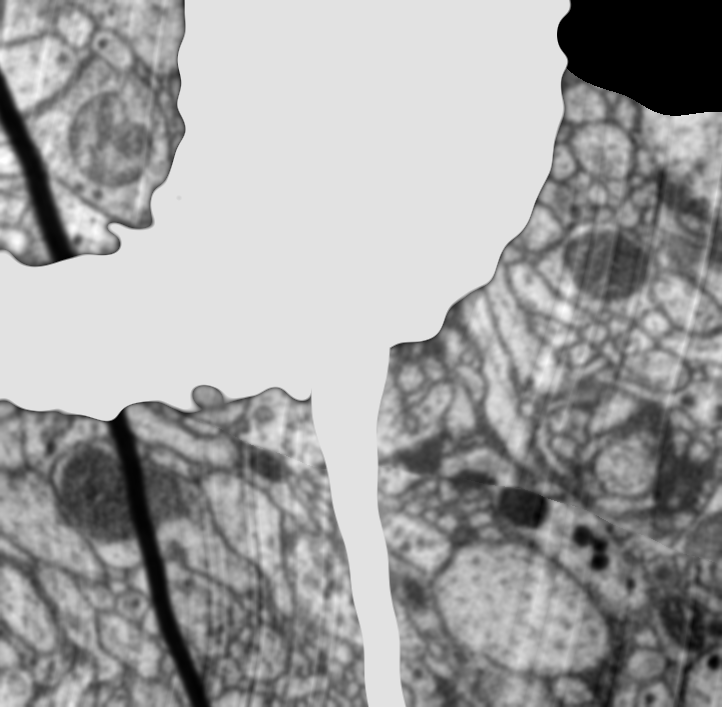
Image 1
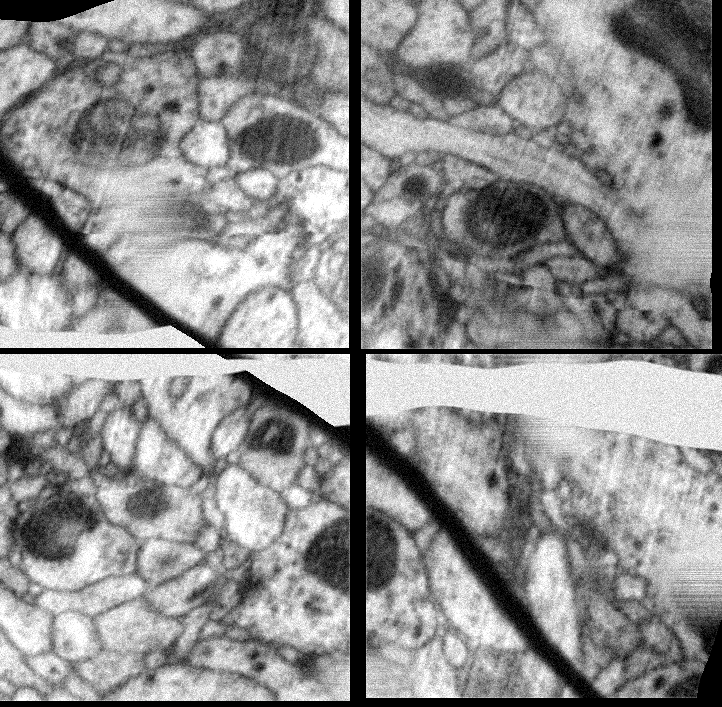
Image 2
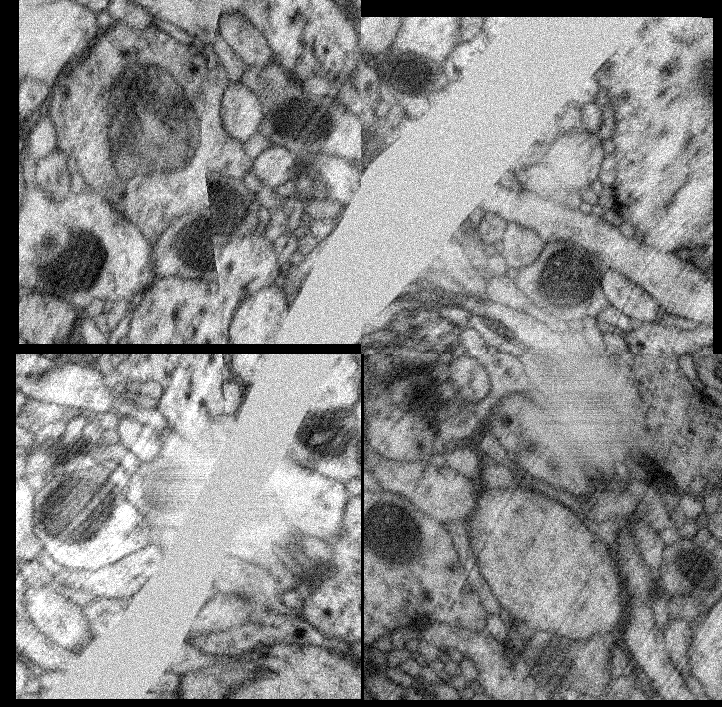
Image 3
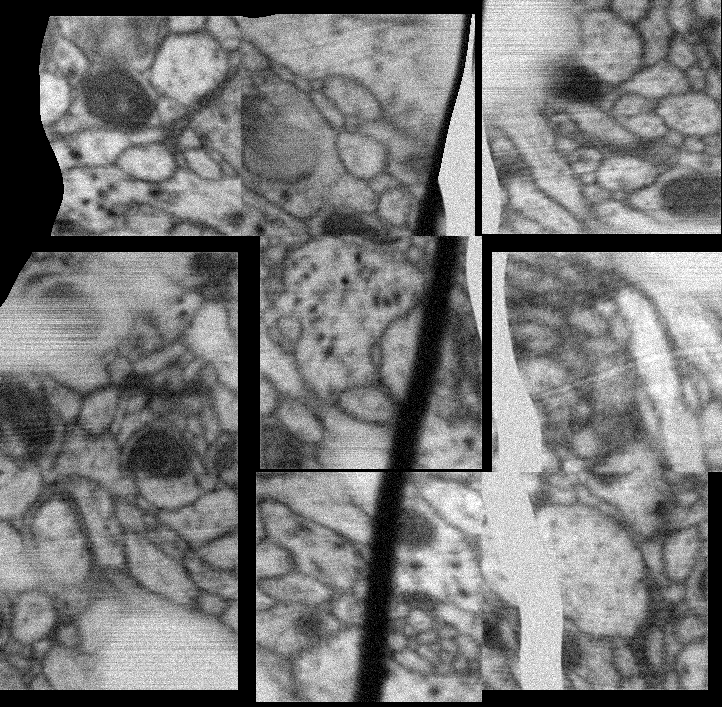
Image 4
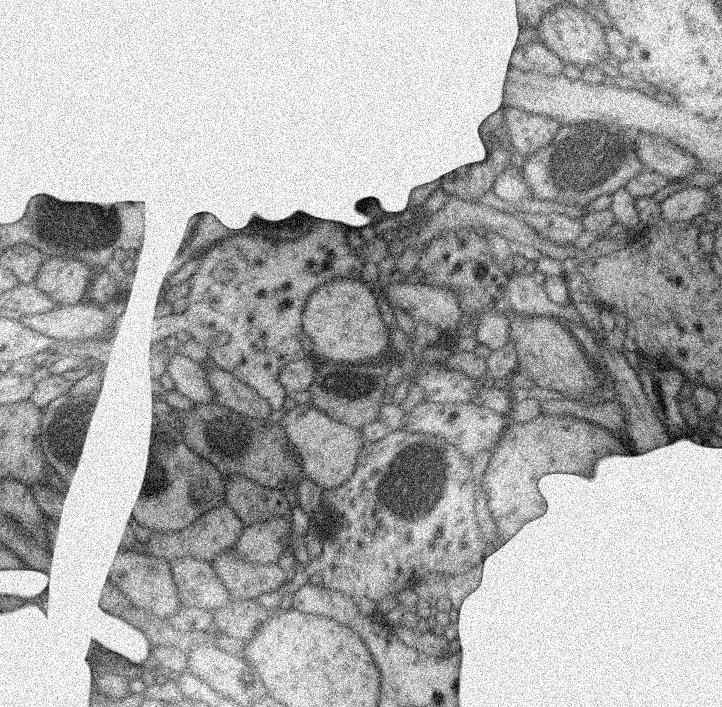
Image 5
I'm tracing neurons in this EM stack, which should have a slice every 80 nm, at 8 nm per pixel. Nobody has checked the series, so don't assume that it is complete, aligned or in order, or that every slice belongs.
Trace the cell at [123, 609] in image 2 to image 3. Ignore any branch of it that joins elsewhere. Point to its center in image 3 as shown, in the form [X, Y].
[242, 639]

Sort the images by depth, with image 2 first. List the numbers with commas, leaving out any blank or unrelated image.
2, 5, 3, 4, 1

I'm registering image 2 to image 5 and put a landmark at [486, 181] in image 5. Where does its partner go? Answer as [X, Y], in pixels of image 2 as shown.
[408, 209]

